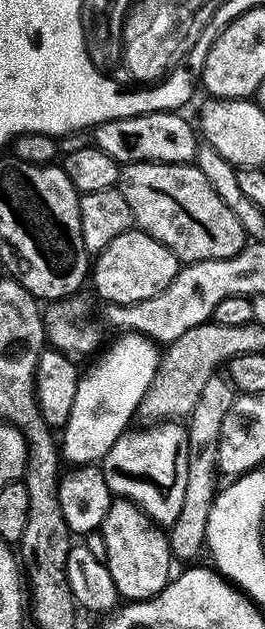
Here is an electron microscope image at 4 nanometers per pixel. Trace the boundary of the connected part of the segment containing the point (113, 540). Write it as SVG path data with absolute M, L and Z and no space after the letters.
M114 501L101 529L102 536L107 548L105 560L122 599L132 603L149 601L169 586L175 559L168 535L136 503Z

